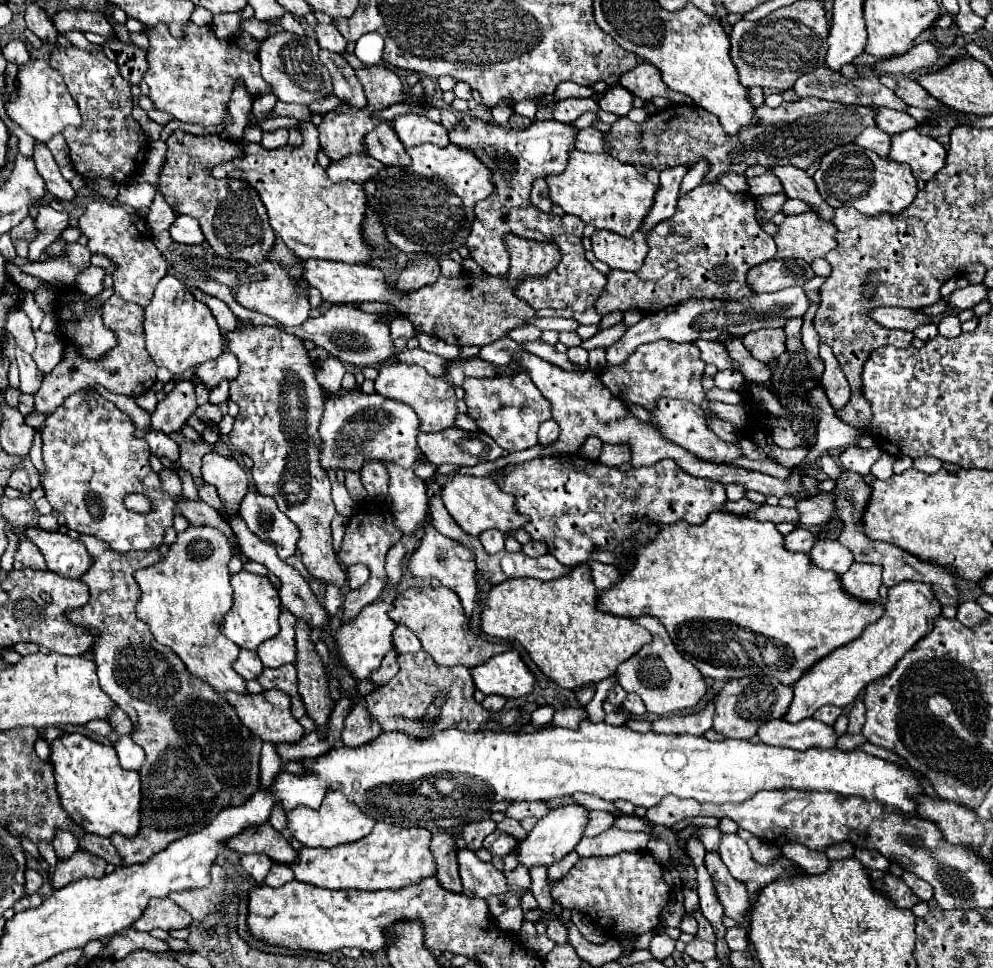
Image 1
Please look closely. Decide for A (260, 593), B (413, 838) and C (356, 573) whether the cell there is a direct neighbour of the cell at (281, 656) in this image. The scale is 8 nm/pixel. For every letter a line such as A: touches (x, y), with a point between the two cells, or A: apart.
A: touches (276, 634)
B: apart
C: apart

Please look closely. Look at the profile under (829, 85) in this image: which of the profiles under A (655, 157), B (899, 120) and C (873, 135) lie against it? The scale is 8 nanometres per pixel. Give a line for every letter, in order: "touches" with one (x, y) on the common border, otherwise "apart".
A: touches (835, 101)
B: touches (888, 108)
C: apart

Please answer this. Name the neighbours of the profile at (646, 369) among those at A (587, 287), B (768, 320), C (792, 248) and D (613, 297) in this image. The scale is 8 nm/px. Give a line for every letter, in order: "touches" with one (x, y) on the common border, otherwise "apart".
A: apart
B: touches (647, 343)
C: apart
D: apart

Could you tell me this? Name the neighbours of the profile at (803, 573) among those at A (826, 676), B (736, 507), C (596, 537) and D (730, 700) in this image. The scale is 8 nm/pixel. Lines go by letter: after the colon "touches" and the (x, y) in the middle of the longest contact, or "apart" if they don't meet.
A: touches (841, 646)
B: touches (733, 513)
C: touches (675, 522)
D: touches (775, 679)

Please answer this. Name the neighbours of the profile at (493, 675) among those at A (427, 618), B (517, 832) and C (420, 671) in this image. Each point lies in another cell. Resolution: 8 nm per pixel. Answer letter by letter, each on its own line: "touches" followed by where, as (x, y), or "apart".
A: touches (490, 658)
B: apart
C: touches (470, 679)

